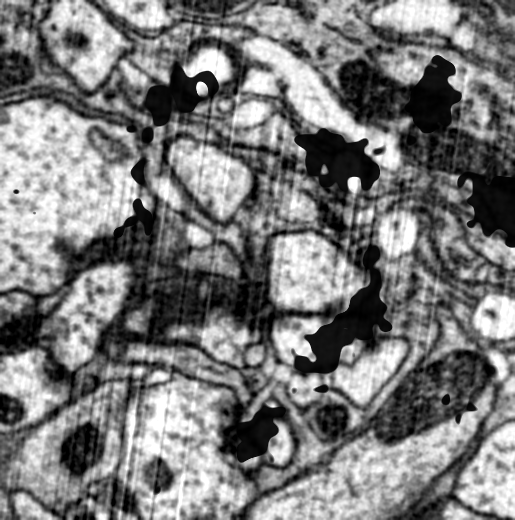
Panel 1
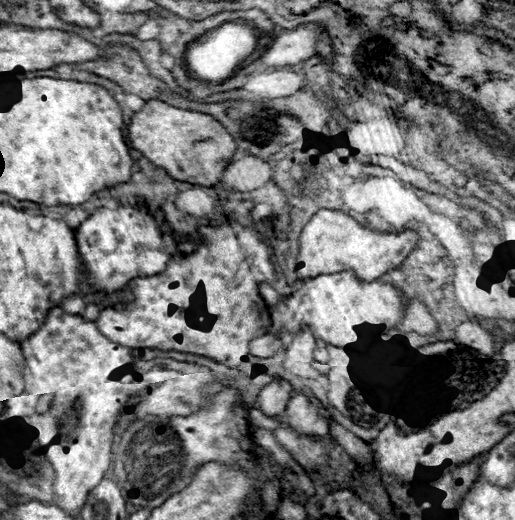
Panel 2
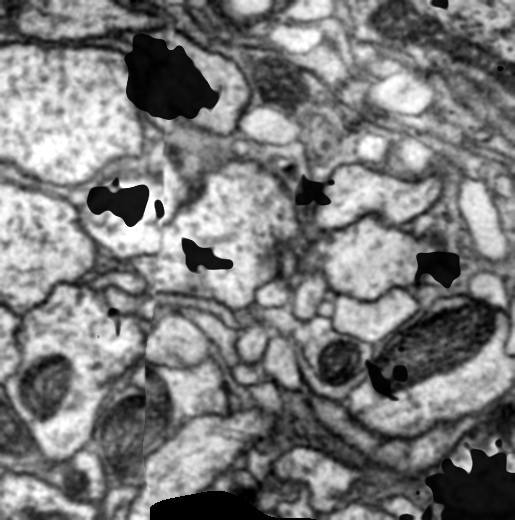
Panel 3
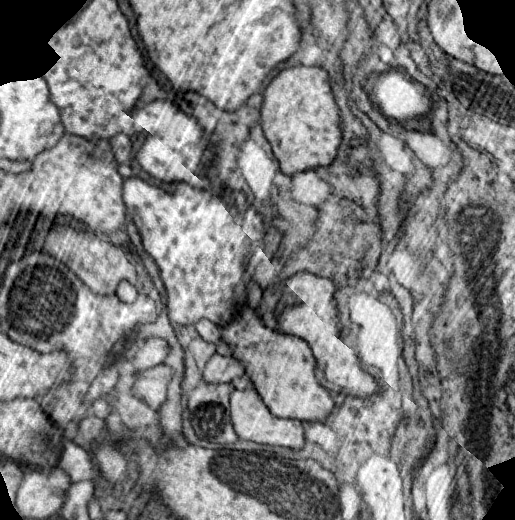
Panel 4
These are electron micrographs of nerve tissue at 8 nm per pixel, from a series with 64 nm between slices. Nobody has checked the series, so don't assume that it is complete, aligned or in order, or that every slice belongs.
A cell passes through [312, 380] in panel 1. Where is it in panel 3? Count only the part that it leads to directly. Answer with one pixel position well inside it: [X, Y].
[308, 297]

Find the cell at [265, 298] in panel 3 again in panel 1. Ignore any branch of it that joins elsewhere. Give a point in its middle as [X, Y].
[254, 356]

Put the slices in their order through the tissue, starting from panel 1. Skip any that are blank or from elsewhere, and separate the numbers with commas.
1, 4, 2, 3

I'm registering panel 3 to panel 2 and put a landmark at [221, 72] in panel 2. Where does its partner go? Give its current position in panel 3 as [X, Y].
[243, 19]

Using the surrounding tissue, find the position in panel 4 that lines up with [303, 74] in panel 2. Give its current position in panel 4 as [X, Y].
[426, 175]

